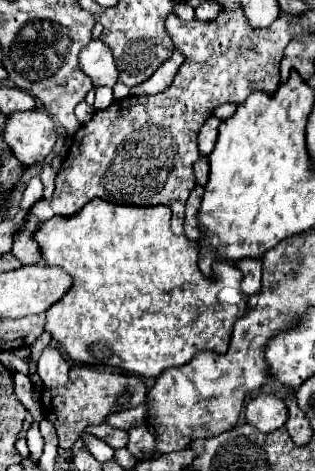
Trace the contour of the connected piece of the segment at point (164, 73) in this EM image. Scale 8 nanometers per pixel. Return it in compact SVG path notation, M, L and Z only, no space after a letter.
M173 50L171 58L165 60L151 78L147 78L139 86L133 86L131 88L131 94L141 96L141 94L157 94L157 92L163 92L169 84L172 84L173 78L183 61L184 57L182 54L179 54L179 50Z

